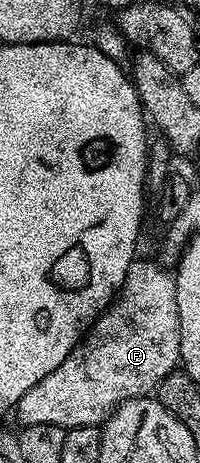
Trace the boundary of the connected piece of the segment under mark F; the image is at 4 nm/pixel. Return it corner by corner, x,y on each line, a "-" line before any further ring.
136,260
132,262
115,301
84,334
83,341
75,345
73,352
69,352
61,368
53,368
53,372
49,372
41,384
33,384
33,388
21,396
17,407
20,423
23,426
57,424
66,431
78,426
98,427
121,403
145,398
158,391
161,380
165,380
165,376
169,376
180,365
180,348
181,320
177,316
175,279
155,262

